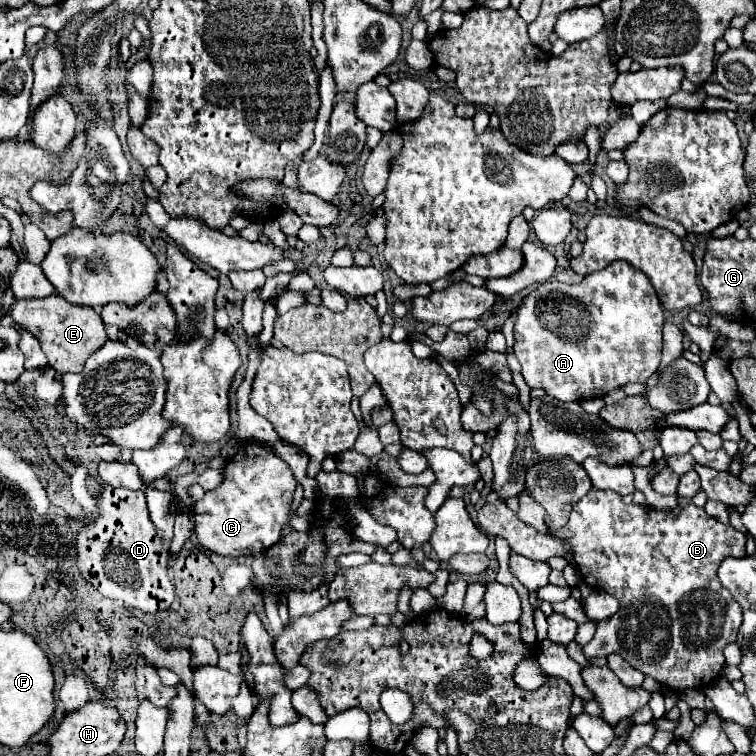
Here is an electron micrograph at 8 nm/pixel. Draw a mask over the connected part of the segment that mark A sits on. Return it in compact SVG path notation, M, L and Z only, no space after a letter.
M614 260L614 264L586 276L580 284L552 280L534 286L518 306L512 350L522 364L522 376L530 388L542 388L558 400L586 400L606 396L628 382L644 384L660 366L664 322L666 316L650 278L632 264L626 264L626 260Z

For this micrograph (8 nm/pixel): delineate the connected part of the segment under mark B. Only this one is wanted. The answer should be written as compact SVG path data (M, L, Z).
M592 488L580 502L574 504L568 524L556 532L548 530L546 534L540 534L532 526L522 524L502 500L484 504L478 512L478 522L484 532L502 536L514 554L522 554L530 560L546 562L550 556L566 556L566 550L572 548L574 562L578 564L584 580L620 600L620 610L598 622L594 638L584 646L586 656L608 656L610 652L616 652L636 670L680 692L686 688L704 688L704 684L714 682L722 674L726 666L722 650L726 644L736 642L742 612L740 604L730 596L730 590L720 584L716 570L726 556L746 554L746 536L736 528L708 516L704 508L686 504L660 512L638 504L622 504L616 492Z

